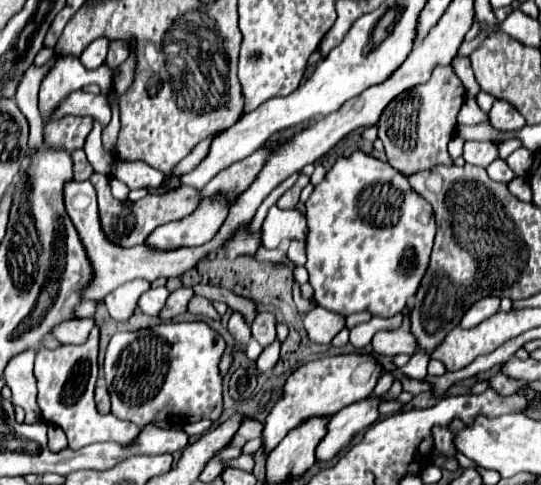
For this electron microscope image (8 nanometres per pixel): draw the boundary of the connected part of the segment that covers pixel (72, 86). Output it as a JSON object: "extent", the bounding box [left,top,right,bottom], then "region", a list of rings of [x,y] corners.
{"extent":[39,55,113,121],"region":[[[57,55],[55,63],[47,71],[41,89],[39,89],[39,111],[45,121],[49,121],[53,109],[73,91],[95,83],[101,87],[103,93],[109,91],[113,83],[113,69],[101,65],[95,71],[89,71],[81,65],[79,57],[75,55]]]}

